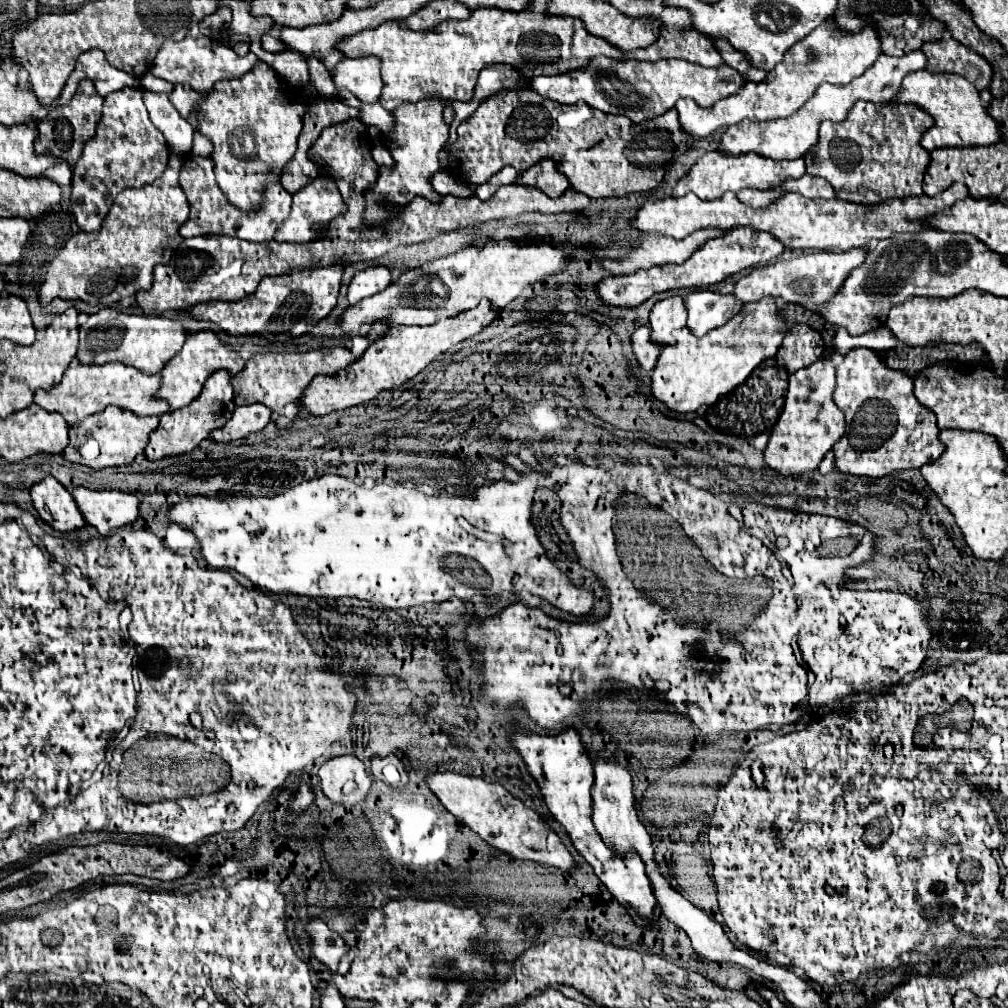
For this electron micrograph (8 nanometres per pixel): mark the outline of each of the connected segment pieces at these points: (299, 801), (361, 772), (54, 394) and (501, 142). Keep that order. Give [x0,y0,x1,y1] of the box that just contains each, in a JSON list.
[[291,782,313,812],[319,754,371,806],[35,360,169,424],[449,90,633,184]]

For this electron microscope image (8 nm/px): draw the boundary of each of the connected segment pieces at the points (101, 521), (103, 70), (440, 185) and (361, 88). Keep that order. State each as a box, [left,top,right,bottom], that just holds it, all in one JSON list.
[[71,486,139,536],[55,48,139,106],[431,170,475,196],[333,56,383,104]]

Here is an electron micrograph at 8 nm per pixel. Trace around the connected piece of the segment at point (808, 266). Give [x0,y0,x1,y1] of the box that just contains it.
[733,248,867,308]

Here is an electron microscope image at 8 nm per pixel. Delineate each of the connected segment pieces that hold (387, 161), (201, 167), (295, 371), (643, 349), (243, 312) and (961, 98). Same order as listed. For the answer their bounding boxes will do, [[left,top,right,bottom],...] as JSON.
[[371,144,395,168],[179,156,291,244],[233,346,357,410],[631,326,661,372],[191,266,345,336],[897,70,1001,152]]

